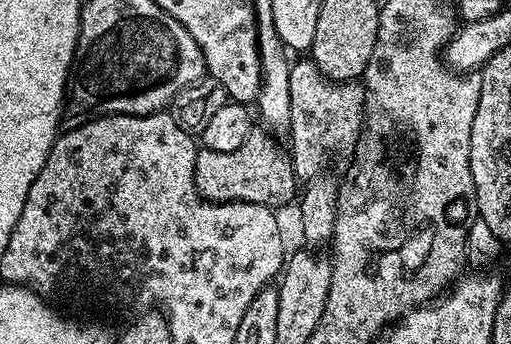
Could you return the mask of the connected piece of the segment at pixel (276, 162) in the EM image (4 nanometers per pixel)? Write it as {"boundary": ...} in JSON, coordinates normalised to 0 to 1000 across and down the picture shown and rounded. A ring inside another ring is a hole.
{"boundary":[[[493,381],[477,419],[462,439],[407,439],[389,430],[382,451],[382,541],[397,584],[476,584],[503,596],[546,602],[571,587],[579,573],[579,517],[568,471],[568,448],[558,430],[542,433],[519,384]]]}

